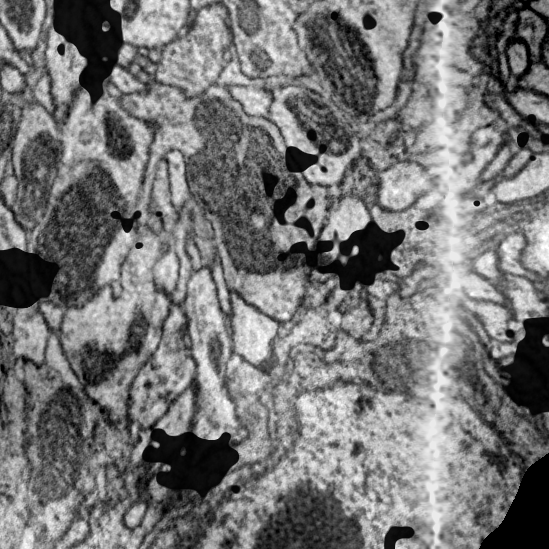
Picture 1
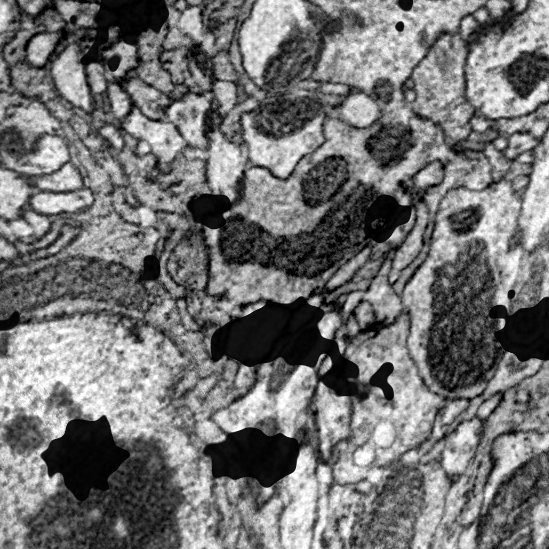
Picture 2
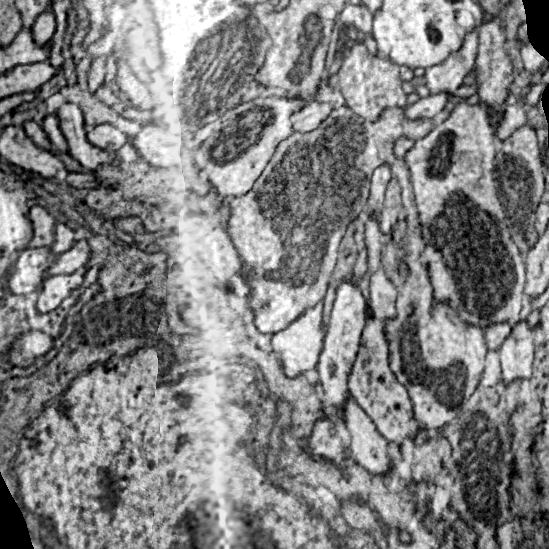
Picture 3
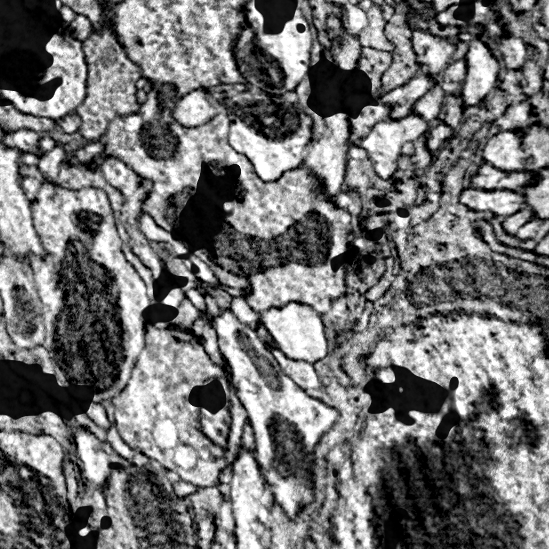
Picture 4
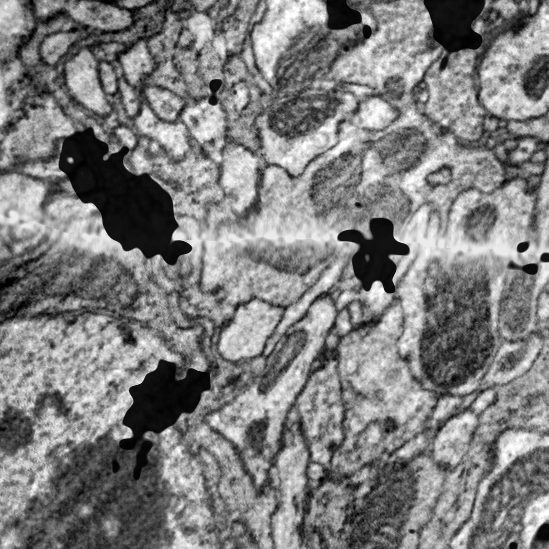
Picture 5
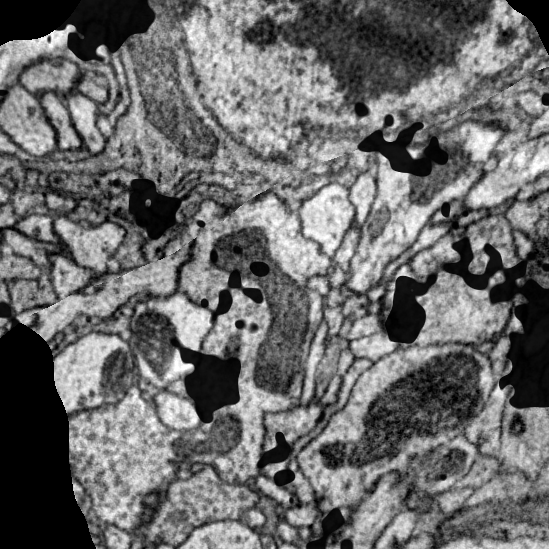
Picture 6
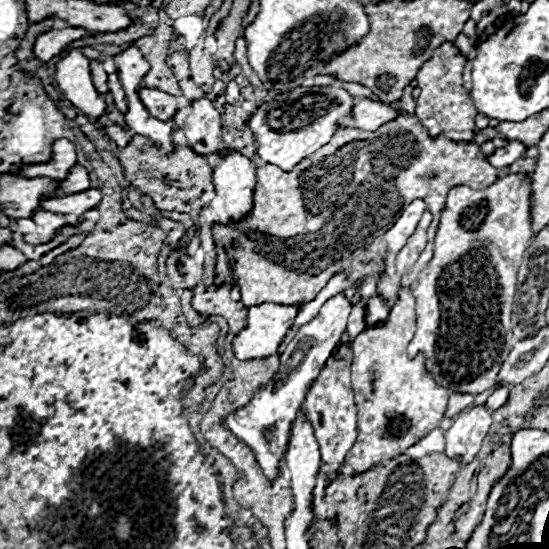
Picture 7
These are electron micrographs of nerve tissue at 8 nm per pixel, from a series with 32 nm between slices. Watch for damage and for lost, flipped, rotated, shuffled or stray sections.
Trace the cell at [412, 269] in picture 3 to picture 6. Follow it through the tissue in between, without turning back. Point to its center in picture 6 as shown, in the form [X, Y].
[462, 301]

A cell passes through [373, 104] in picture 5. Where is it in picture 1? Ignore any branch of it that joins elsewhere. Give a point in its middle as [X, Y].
[255, 101]

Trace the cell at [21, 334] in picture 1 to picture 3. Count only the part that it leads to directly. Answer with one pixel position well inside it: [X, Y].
[517, 355]

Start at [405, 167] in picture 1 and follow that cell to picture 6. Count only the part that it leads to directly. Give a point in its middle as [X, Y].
[66, 277]

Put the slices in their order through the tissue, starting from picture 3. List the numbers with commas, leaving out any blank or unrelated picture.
3, 1, 7, 5, 2, 4, 6

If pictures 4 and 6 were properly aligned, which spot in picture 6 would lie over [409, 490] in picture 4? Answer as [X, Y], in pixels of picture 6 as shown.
[384, 60]

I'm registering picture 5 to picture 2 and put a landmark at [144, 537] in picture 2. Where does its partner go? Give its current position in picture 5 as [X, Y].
[134, 536]

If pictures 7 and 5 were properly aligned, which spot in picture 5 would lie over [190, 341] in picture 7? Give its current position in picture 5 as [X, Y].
[180, 340]

